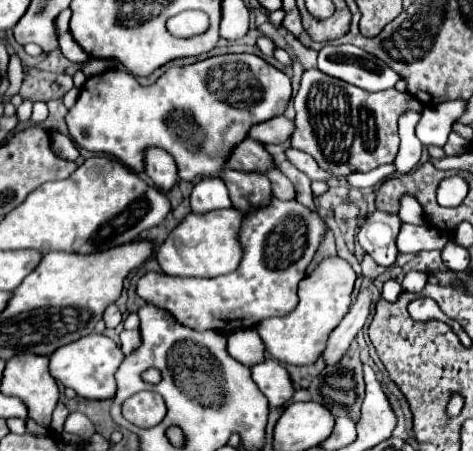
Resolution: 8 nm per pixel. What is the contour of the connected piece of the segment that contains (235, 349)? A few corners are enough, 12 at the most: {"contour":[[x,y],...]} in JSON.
{"contour":[[255,328],[229,334],[227,352],[247,368],[265,360]]}

